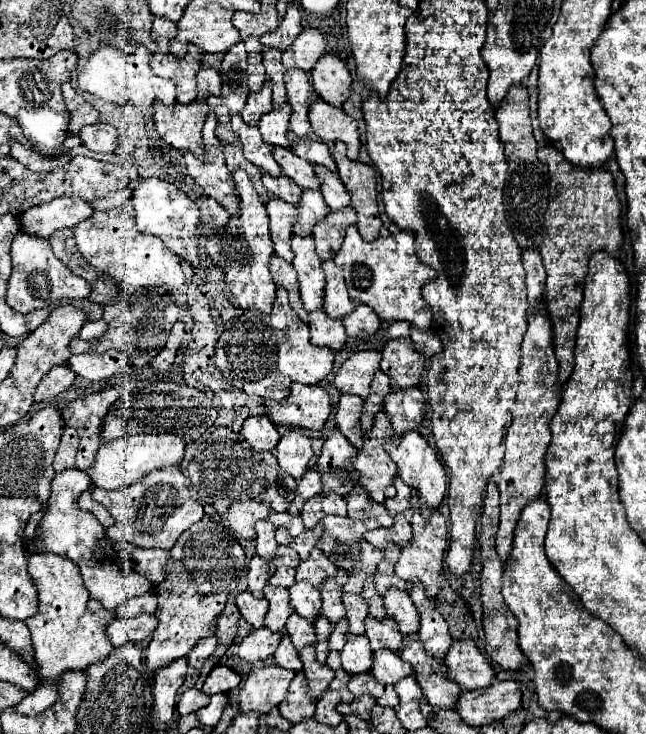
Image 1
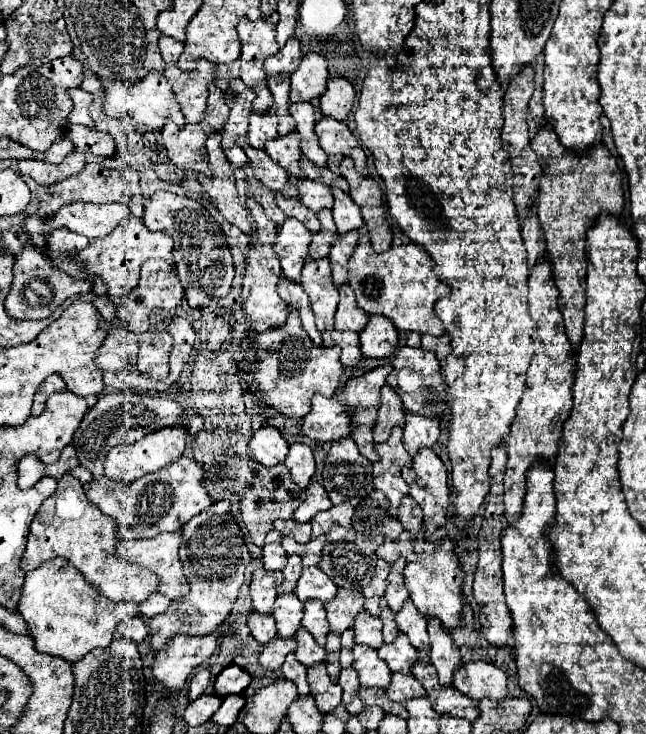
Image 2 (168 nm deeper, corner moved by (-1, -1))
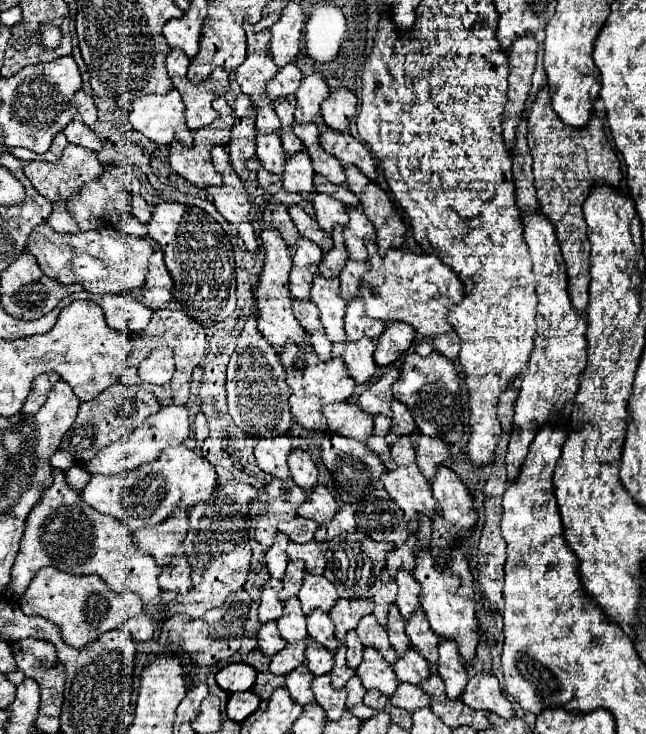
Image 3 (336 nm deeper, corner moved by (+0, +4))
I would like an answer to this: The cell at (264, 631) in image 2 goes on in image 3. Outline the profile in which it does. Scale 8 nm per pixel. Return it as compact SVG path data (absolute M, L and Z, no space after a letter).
M275 623L261 625L261 631L259 631L259 651L265 657L273 657L273 653L279 653L279 649L283 649L285 645L287 643L281 639Z

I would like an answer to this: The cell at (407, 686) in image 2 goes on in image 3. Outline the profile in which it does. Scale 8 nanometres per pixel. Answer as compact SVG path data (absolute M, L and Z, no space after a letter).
M399 683L395 695L391 697L391 703L393 703L395 707L401 707L401 709L413 713L415 709L429 707L429 697L427 697L427 693L425 693L419 685Z

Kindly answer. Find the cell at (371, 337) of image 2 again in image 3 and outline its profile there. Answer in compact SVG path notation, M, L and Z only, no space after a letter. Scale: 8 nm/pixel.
M387 323L385 333L377 339L377 349L375 349L375 361L377 365L391 365L395 363L417 339L417 331L407 325L407 323Z

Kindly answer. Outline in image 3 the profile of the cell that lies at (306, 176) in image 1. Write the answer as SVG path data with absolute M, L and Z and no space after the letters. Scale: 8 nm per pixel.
M313 193L309 199L311 199L313 207L315 207L319 227L325 233L331 235L333 229L335 229L335 225L345 227L349 223L349 215L345 213L345 207L337 199L333 199L329 195L321 195L321 193Z

